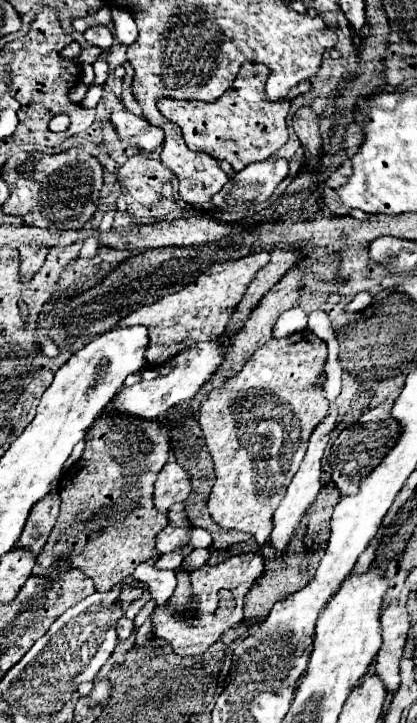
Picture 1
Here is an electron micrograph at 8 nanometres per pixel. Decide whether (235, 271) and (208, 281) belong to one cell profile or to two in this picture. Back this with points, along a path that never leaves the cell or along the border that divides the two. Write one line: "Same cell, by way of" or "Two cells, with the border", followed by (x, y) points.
Same cell, by way of (218, 286)

